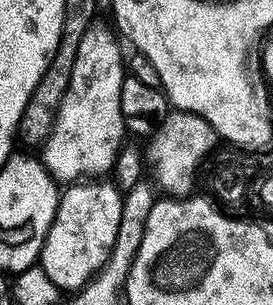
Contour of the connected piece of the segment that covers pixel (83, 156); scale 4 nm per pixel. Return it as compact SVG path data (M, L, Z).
M93 26L87 34L75 45L76 65L71 65L68 78L68 92L60 103L60 116L52 131L52 137L43 145L42 159L45 168L57 182L71 186L77 182L88 182L93 178L104 178L116 167L121 148L125 147L126 129L122 118L122 86L126 79L126 56L120 53L121 41L111 27Z

